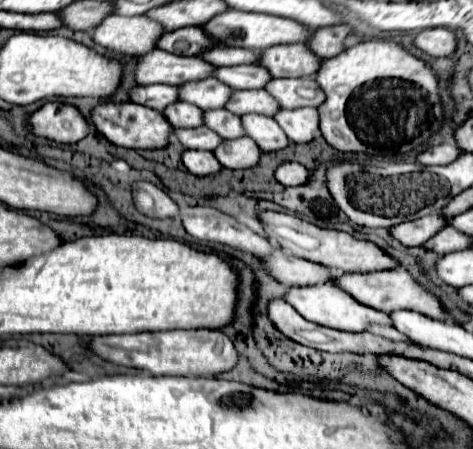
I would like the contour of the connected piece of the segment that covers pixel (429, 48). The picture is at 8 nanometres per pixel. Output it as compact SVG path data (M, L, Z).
M425 29L415 35L413 45L431 55L431 57L447 57L455 51L455 33L447 29Z

